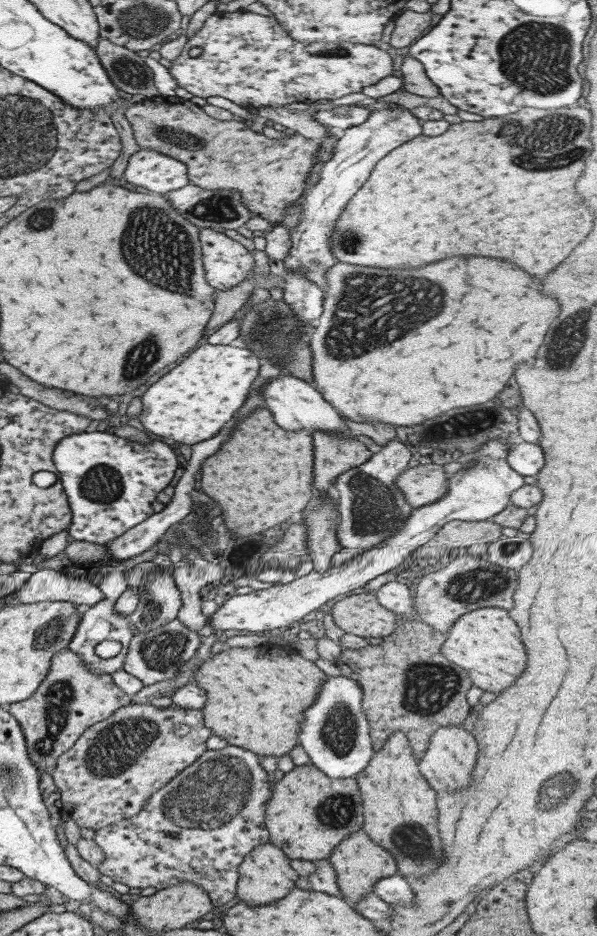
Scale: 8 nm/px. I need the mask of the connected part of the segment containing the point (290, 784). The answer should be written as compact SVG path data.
M311 763L293 766L283 777L276 780L271 789L272 796L266 802L264 826L268 832L268 842L283 851L289 860L303 860L313 864L319 860L328 860L333 848L351 832L362 829L363 815L361 793L355 779L330 779Z

